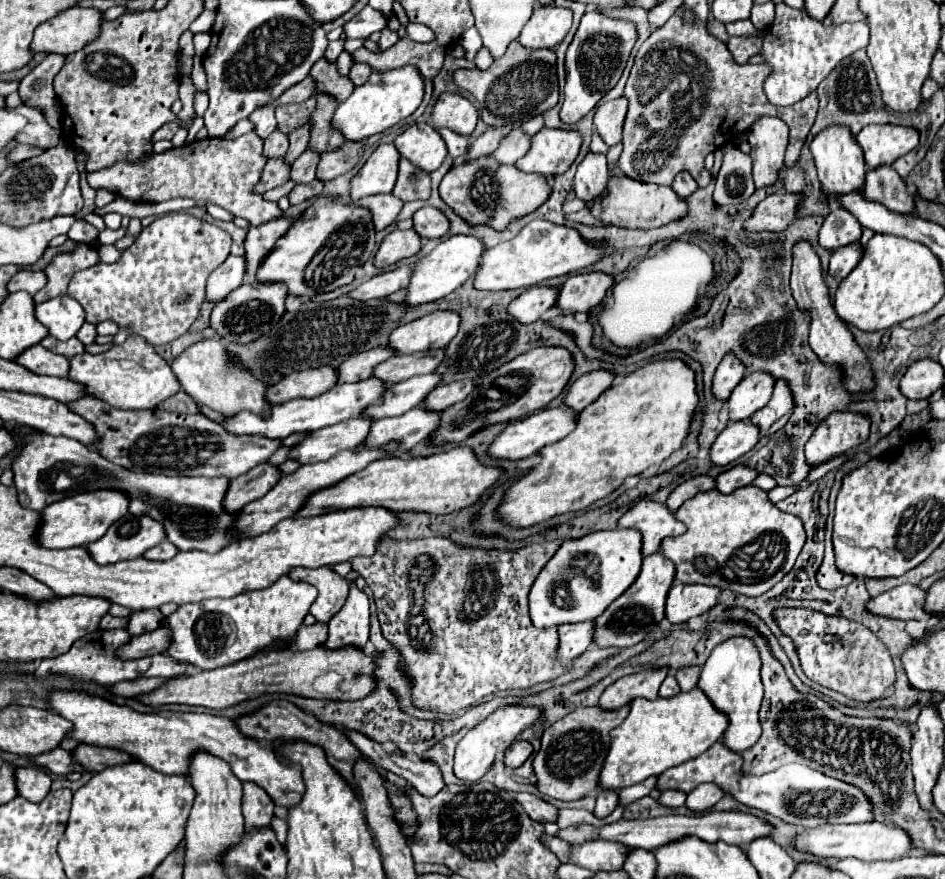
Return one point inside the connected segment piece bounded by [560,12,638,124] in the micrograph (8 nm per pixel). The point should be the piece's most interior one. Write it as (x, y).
(595, 59)

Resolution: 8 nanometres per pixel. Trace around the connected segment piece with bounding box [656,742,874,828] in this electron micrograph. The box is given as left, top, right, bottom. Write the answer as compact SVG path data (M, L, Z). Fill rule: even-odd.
M716 742L702 756L666 770L662 776L658 776L656 786L660 790L678 788L688 794L694 786L702 782L716 782L724 792L730 792L738 802L778 816L786 822L800 824L804 828L818 828L824 824L854 824L854 822L858 824L874 820L872 800L854 784L846 784L802 764L780 766L776 772L768 772L764 776L742 776L740 766L742 756L738 752L732 752L724 744Z

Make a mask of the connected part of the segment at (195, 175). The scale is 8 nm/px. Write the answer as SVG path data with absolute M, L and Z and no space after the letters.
M254 132L234 140L194 140L192 144L170 148L162 154L142 156L142 160L134 164L112 164L110 168L88 172L88 184L94 190L106 188L130 202L156 204L174 198L192 198L200 210L206 210L206 202L212 202L232 212L234 216L246 218L252 226L258 226L284 214L276 202L268 202L262 198L262 194L254 192L254 186L258 184L266 164L262 144L264 140Z

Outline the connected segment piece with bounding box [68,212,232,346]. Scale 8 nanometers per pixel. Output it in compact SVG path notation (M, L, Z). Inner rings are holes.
M184 212L166 214L142 230L114 264L94 264L72 276L68 294L86 310L92 324L114 320L130 326L152 346L186 334L206 298L206 280L230 254L230 236L214 224Z

